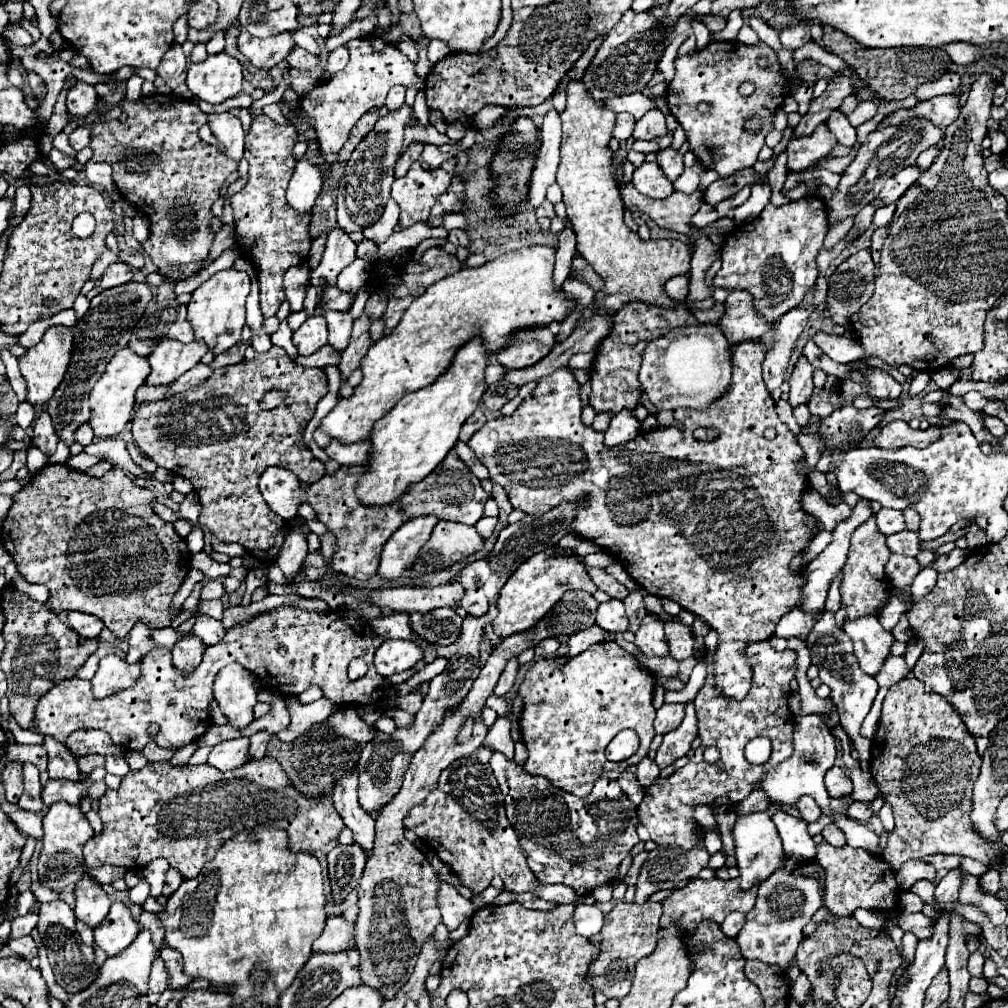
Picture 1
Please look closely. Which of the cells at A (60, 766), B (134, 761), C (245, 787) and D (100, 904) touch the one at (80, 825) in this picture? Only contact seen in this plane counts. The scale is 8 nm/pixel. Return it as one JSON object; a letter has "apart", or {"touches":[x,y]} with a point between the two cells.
{"A":"apart","B":"apart","C":{"touches":[82,852]},"D":{"touches":[78,878]}}

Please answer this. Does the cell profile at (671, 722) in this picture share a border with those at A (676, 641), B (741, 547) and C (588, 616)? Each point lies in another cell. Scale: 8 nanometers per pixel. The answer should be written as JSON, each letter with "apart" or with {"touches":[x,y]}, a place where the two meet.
{"A":"apart","B":"apart","C":"apart"}

